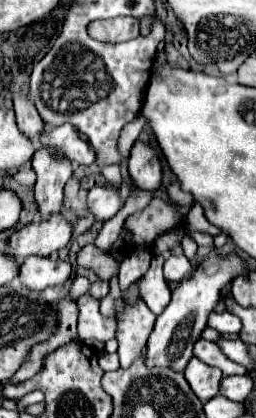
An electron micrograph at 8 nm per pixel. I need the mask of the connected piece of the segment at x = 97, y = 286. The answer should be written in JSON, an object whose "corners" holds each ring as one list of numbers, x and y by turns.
{"corners":[[78,268,76,270,77,275,84,275,91,281,91,286,87,293,93,297,101,300,106,297,110,292,110,285,108,281,101,281,97,278,94,272,86,270,85,268]]}

